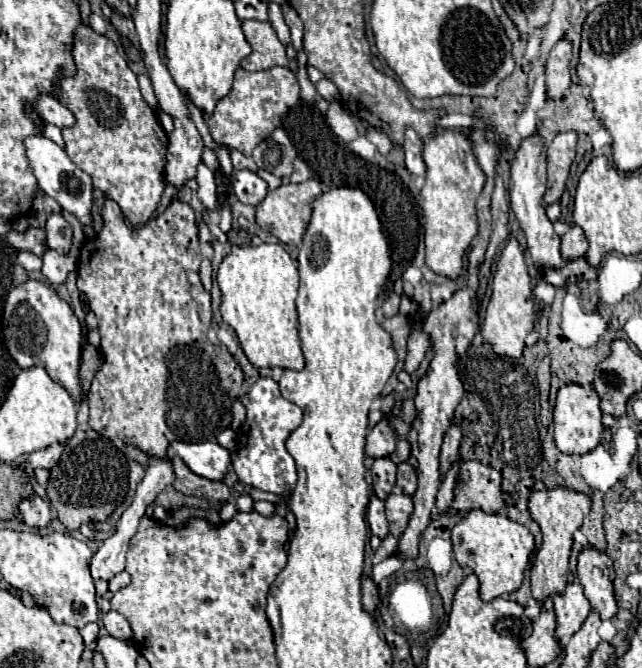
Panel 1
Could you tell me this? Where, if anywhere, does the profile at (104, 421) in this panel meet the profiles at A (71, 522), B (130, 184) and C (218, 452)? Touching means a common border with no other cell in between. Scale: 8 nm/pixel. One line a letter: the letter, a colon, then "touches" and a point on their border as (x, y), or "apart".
A: touches (87, 400)
B: touches (124, 215)
C: touches (192, 442)

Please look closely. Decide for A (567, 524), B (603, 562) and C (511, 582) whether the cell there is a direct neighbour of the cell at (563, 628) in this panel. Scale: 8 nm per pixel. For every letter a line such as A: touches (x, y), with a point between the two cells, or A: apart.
A: touches (562, 591)
B: touches (583, 593)
C: apart

